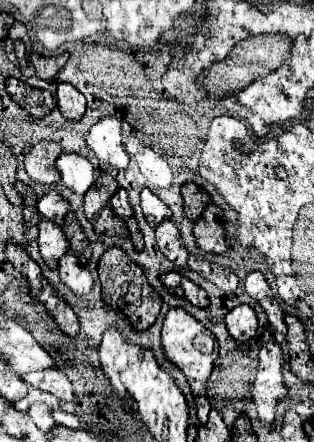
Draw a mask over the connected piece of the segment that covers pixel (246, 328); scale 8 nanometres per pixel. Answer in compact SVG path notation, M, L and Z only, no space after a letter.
M246 304L232 308L224 316L224 324L228 328L228 334L238 342L248 342L250 338L254 338L256 330L258 330L258 318L256 318L254 310Z

